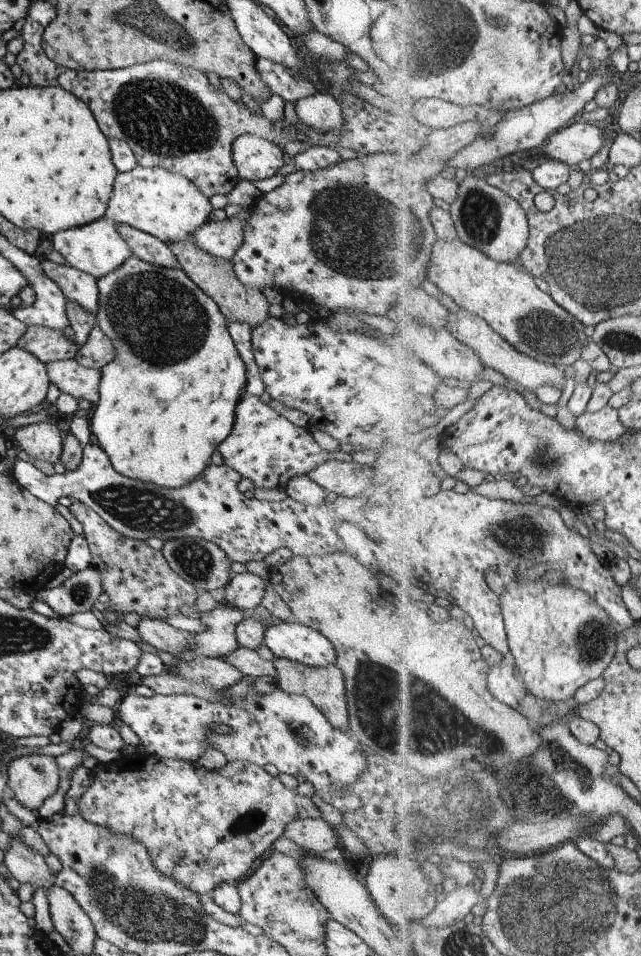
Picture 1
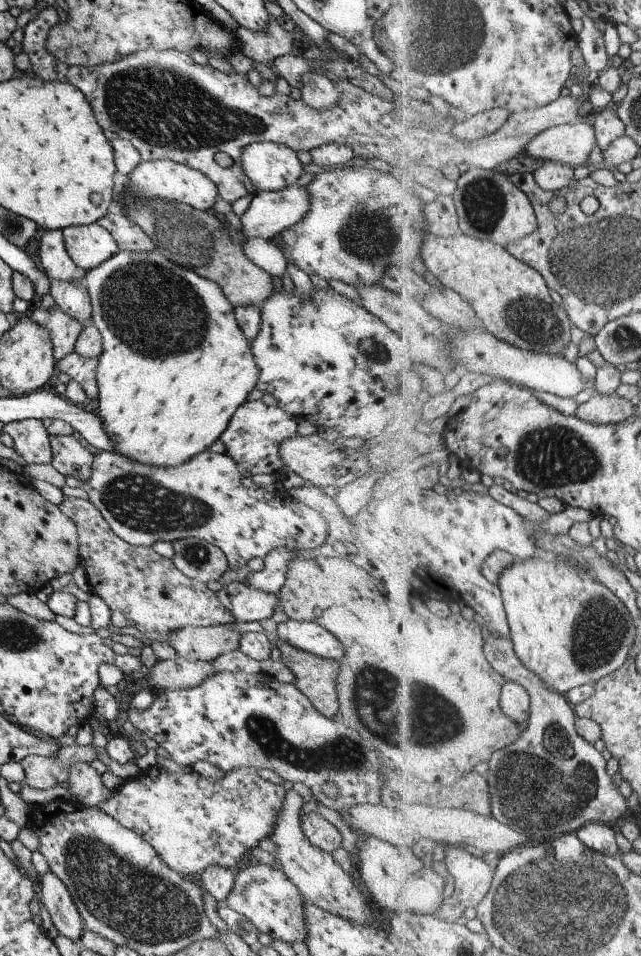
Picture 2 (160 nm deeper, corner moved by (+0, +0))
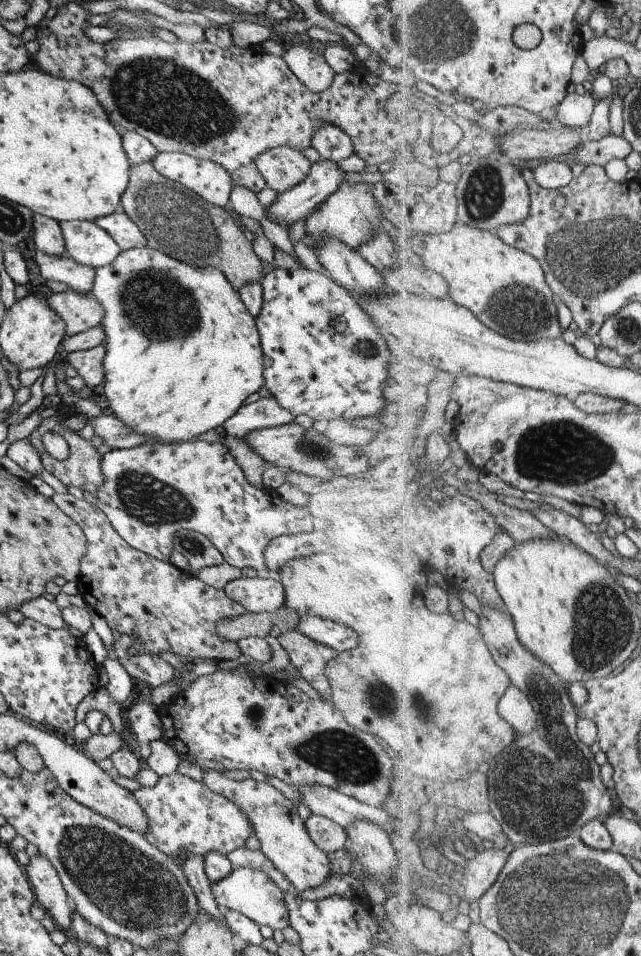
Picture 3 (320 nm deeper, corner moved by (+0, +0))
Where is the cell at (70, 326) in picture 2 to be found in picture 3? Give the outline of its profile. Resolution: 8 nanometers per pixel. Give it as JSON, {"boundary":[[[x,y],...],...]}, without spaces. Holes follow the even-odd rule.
{"boundary":[[[73,289],[55,293],[48,300],[51,307],[63,320],[65,337],[89,330],[99,325],[104,317],[103,307],[89,292],[78,293]]]}

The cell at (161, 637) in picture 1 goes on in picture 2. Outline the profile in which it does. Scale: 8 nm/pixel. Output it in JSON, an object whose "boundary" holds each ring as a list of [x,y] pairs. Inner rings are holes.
{"boundary":[[[230,623],[209,627],[183,627],[172,631],[169,644],[177,657],[189,662],[210,662],[238,648],[240,636]]]}

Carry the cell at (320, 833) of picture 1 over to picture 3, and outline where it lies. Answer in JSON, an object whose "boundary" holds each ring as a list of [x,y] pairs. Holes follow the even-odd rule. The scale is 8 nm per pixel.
{"boundary":[[[311,813],[304,821],[304,825],[309,838],[324,853],[342,849],[347,840],[344,828],[324,816]]]}

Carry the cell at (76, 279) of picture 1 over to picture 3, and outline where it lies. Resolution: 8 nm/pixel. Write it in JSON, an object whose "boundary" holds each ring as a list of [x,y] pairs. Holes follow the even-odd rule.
{"boundary":[[[32,215],[32,232],[35,250],[43,251],[48,255],[61,255],[65,247],[59,223],[52,218]]]}

